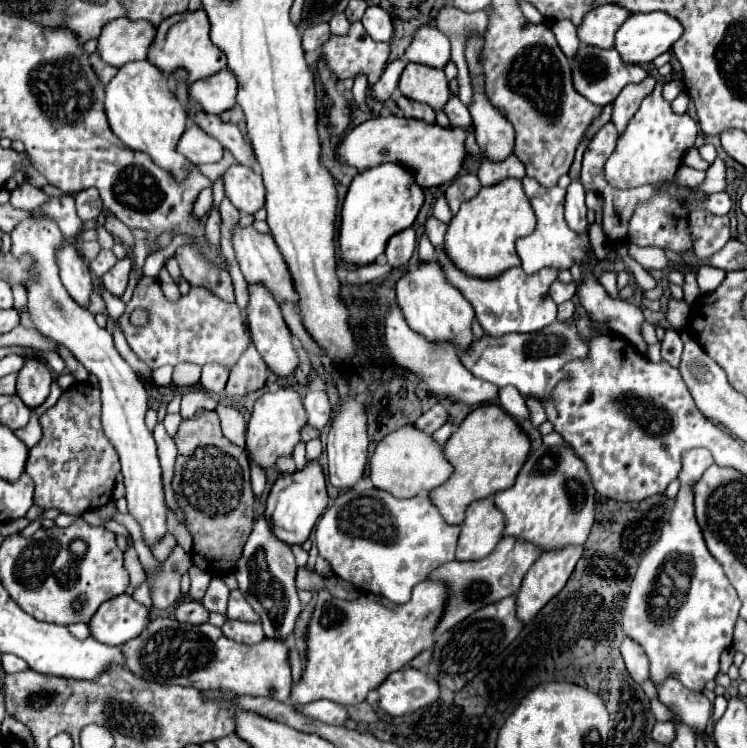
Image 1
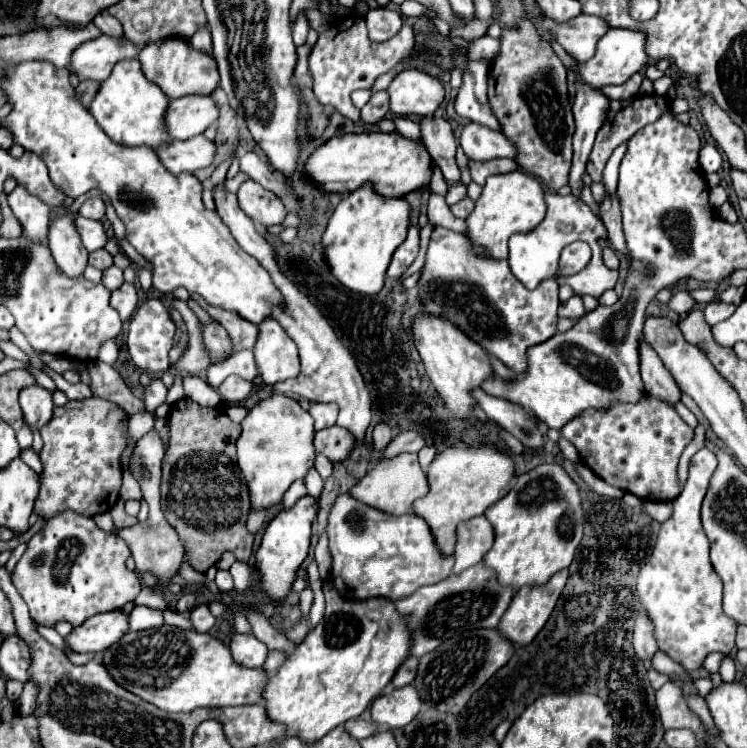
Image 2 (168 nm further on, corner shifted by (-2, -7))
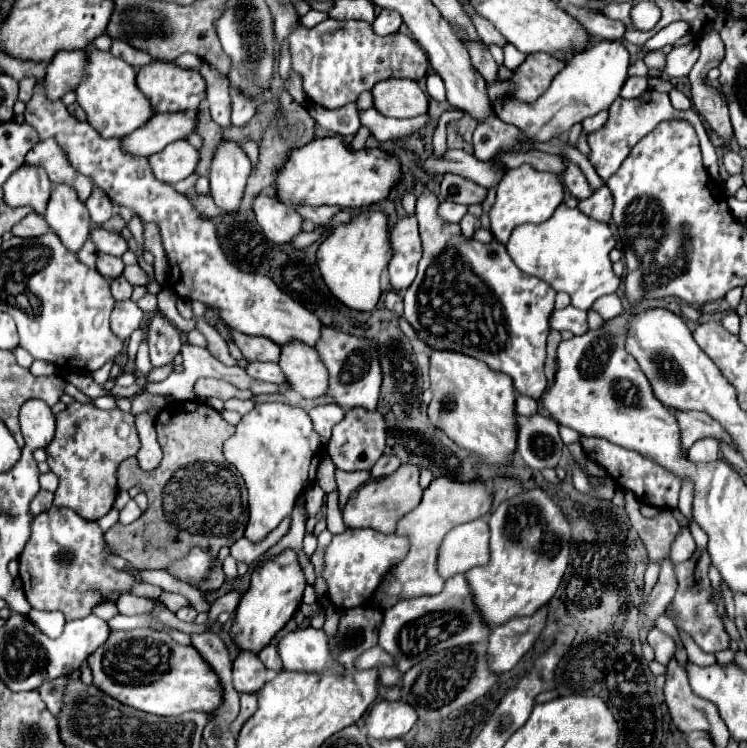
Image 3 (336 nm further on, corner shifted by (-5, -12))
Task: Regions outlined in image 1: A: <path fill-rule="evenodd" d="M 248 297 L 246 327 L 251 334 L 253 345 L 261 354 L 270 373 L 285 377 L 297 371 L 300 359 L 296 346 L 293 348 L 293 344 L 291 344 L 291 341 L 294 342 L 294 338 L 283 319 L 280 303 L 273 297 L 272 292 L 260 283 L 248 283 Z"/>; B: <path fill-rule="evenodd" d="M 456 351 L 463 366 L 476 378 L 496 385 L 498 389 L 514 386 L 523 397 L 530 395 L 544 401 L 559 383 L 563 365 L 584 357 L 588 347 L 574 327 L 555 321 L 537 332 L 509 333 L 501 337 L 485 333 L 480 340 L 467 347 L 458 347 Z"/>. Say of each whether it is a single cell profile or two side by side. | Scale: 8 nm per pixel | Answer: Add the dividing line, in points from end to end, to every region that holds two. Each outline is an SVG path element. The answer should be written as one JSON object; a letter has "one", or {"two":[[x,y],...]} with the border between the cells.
{"A":"one","B":"one"}

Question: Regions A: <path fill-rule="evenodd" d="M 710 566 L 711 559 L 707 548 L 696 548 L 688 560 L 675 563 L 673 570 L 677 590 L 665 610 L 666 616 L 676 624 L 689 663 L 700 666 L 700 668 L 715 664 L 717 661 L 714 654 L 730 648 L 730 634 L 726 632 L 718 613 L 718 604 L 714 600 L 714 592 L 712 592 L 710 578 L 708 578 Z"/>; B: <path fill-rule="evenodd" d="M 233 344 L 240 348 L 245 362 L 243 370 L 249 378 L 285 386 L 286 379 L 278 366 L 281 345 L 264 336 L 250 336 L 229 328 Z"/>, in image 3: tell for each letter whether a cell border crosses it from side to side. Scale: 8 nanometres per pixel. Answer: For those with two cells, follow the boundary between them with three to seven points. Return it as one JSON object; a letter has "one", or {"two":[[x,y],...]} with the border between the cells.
{"A":{"two":[[677,628],[685,632],[704,651],[710,651],[713,654]]},"B":{"two":[[246,363],[255,360],[277,363]]}}

